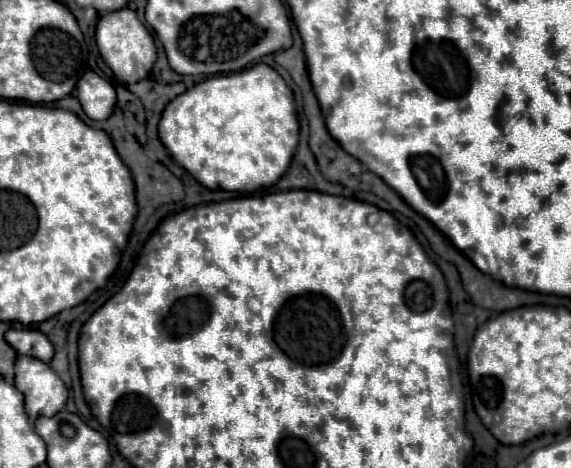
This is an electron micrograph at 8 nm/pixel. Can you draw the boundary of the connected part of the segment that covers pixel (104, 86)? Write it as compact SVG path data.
M93 71L83 73L83 79L79 79L77 83L75 95L81 101L85 115L95 121L107 119L113 113L117 101L113 85Z

